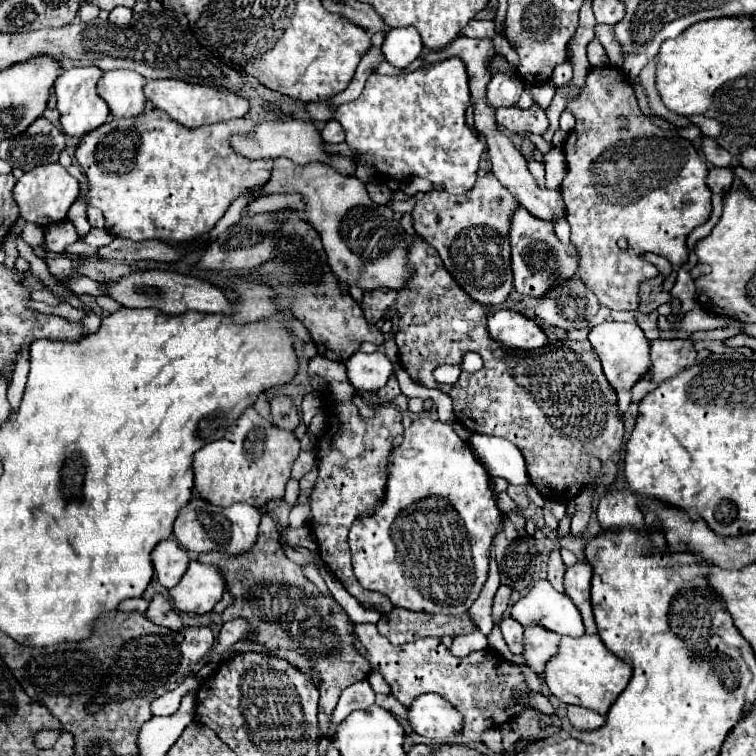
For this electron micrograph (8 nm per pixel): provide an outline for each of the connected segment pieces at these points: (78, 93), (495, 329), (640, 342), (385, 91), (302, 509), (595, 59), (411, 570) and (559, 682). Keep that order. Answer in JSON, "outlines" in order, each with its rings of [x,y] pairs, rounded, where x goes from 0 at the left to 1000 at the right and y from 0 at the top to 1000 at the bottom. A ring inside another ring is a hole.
{"outlines":[[[[95,89],[90,94],[82,94],[82,99],[71,110],[71,120],[77,128],[74,144],[79,147],[79,165],[82,173],[93,181],[111,181],[114,176],[124,173],[143,157],[143,139],[132,131],[127,123],[127,110],[135,102],[135,91],[130,89]]],[[[661,409],[646,417],[646,440],[656,454],[675,462],[701,464],[722,454],[720,438],[704,422],[675,409]]],[[[799,425],[799,427],[786,430],[780,435],[778,451],[783,454],[786,464],[791,467],[794,478],[796,478],[796,485],[799,485],[799,496],[802,496],[804,507],[817,520],[817,541],[820,541],[820,546],[825,546],[831,541],[831,536],[833,536],[833,515],[836,515],[836,509],[860,485],[860,472],[857,472],[860,459],[857,459],[857,448],[852,446],[852,438],[841,427]]],[[[595,75],[582,83],[566,83],[550,94],[532,94],[529,99],[492,97],[484,107],[479,126],[471,134],[455,136],[442,147],[442,157],[458,173],[458,189],[471,200],[471,213],[497,221],[497,229],[508,237],[532,242],[540,234],[561,234],[577,245],[585,245],[593,255],[614,255],[630,242],[630,226],[640,192],[614,160],[616,139],[622,134],[619,99],[614,83],[606,75]]],[[[407,665],[405,668],[389,668],[386,676],[384,676],[384,697],[397,697],[407,689],[410,684],[410,671]]],[[[783,52],[778,57],[778,81],[783,89],[799,89],[804,83],[804,73],[791,52]]],[[[556,552],[548,554],[545,565],[534,570],[534,583],[519,594],[513,604],[513,642],[511,642],[511,655],[505,660],[505,668],[495,676],[495,681],[481,681],[468,689],[463,700],[463,729],[466,729],[466,747],[468,747],[468,761],[476,769],[479,776],[489,782],[508,784],[521,803],[534,803],[542,808],[569,808],[569,811],[590,811],[590,813],[608,813],[624,803],[624,798],[632,792],[643,763],[646,763],[646,747],[648,747],[648,721],[651,710],[656,708],[659,694],[664,692],[664,679],[656,668],[656,657],[648,642],[648,628],[643,620],[635,615],[635,610],[627,604],[627,599],[619,594],[619,589],[603,575],[603,570],[582,557],[571,557],[569,552]]],[[[778,837],[770,843],[746,840],[741,845],[738,864],[722,877],[720,885],[720,901],[733,922],[738,922],[749,933],[770,933],[796,946],[802,946],[815,922],[828,911],[833,896],[833,880],[820,874],[812,864],[807,864],[791,840]]]]}

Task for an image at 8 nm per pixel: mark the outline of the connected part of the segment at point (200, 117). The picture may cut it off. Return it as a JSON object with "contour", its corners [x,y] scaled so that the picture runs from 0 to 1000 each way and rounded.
{"contour":[[[198,104],[190,112],[190,126],[196,134],[201,134],[201,139],[206,144],[214,144],[217,149],[225,152],[225,157],[230,157],[233,163],[251,168],[251,171],[315,157],[328,149],[328,134],[310,126],[307,120],[294,123],[294,120],[286,120],[286,118],[278,118],[270,112],[257,112],[257,110],[246,110],[246,107],[235,107],[235,104]]]}

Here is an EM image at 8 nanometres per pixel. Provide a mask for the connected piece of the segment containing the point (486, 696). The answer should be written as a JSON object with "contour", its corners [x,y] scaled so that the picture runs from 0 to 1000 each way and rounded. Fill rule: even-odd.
{"contour":[[[492,824],[468,827],[468,843],[476,864],[489,874],[492,888],[505,890],[519,909],[519,919],[532,933],[542,933],[542,927],[558,917],[579,917],[611,943],[612,964],[599,976],[602,983],[624,987],[636,980],[635,970],[640,964],[661,962],[685,946],[688,938],[696,938],[693,933],[688,935],[677,919],[680,911],[698,914],[689,886],[648,858],[622,864],[619,869],[601,869],[593,864],[585,848],[574,843],[561,843],[532,856],[521,856]]]}

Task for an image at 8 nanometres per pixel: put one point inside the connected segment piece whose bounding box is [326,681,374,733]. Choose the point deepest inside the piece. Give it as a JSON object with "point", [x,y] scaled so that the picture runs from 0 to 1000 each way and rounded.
{"point":[476,919]}

